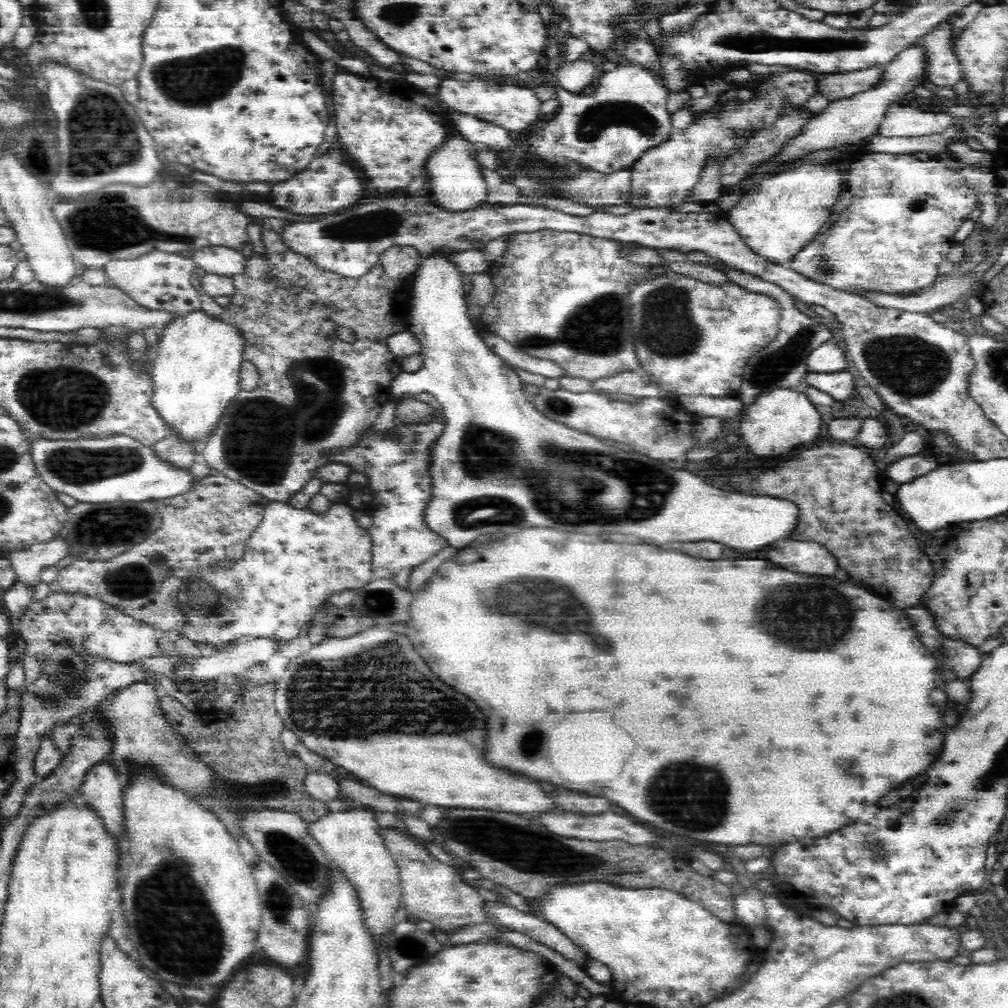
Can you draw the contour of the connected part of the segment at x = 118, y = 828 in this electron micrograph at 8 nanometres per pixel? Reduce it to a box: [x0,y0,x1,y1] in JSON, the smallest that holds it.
[79,761,124,838]

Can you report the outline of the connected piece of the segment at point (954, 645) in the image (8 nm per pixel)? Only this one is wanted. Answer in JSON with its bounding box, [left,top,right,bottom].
[942,637,985,680]

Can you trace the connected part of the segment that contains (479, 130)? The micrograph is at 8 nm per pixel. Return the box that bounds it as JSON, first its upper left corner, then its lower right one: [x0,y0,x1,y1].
[448,112,512,152]

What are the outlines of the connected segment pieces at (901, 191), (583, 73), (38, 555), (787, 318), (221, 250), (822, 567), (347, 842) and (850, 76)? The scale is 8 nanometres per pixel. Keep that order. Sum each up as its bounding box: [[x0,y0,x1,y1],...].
[[792,154,976,295],[552,60,596,92],[6,536,68,588],[721,265,834,396],[192,246,246,276],[768,539,838,576],[309,807,401,944],[816,65,883,102]]

